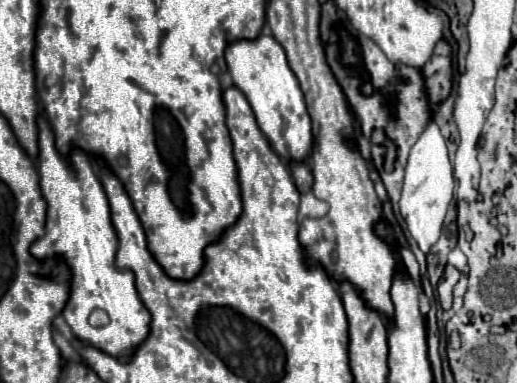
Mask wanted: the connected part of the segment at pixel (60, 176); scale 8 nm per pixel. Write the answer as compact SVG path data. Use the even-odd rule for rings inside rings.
M39 114L37 168L41 176L41 192L47 202L47 226L45 236L31 246L31 254L41 260L47 256L61 256L71 268L71 296L61 314L73 334L111 356L129 356L147 338L151 314L137 296L133 272L117 268L115 264L117 234L111 224L107 196L91 164L93 160L83 154L83 150L75 150L75 154L63 158L55 148L55 136L49 122ZM95 308L107 312L107 326L89 326L87 318Z

